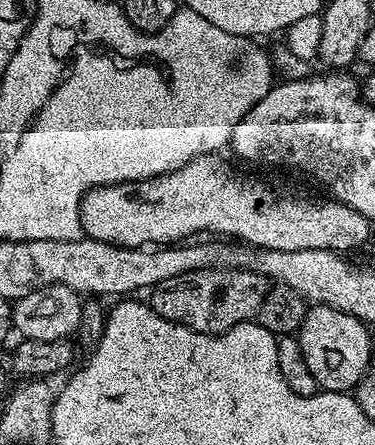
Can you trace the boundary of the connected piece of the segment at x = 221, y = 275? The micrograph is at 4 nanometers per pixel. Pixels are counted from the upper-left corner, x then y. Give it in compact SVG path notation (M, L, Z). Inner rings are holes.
M198 270L188 273L186 280L174 278L155 287L150 305L158 316L179 326L189 326L194 332L224 334L238 324L253 321L269 289L269 279L254 271Z

